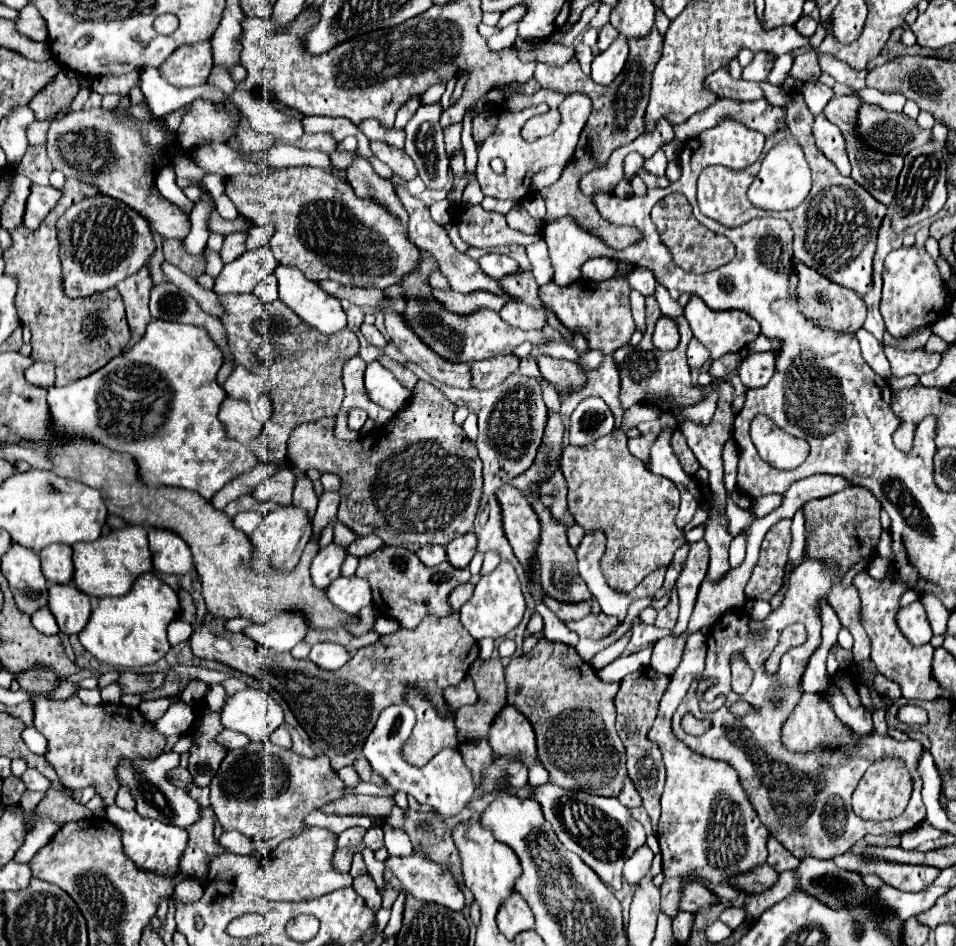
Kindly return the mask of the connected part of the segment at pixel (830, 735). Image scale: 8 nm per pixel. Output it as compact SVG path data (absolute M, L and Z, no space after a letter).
M802 693L798 705L792 709L792 713L782 725L780 739L782 739L782 745L792 753L810 753L810 751L836 753L836 751L850 749L854 745L852 729L836 717L828 697L822 693Z

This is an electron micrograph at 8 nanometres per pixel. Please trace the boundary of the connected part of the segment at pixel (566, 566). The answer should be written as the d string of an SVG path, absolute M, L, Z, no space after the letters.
M528 497L528 501L534 505L536 513L540 515L540 523L542 523L542 535L540 535L540 545L536 549L536 555L540 563L540 583L542 583L544 593L562 603L580 603L580 601L592 599L592 593L588 591L584 579L580 579L576 571L576 551L570 547L566 539L566 527L562 527L556 519L552 519L552 515L544 509L540 499Z

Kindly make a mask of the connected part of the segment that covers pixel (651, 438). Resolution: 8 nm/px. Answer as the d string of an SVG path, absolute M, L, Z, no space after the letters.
M652 433L638 435L634 439L628 439L628 449L638 459L650 459L650 447L654 441L656 441L656 435L652 435Z

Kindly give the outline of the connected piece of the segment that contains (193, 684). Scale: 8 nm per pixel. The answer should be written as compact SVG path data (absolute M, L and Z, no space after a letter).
M190 681L190 683L186 685L186 689L182 691L182 701L188 703L188 705L192 705L192 703L198 701L200 697L204 697L206 689L208 689L206 683L202 683L202 681Z

